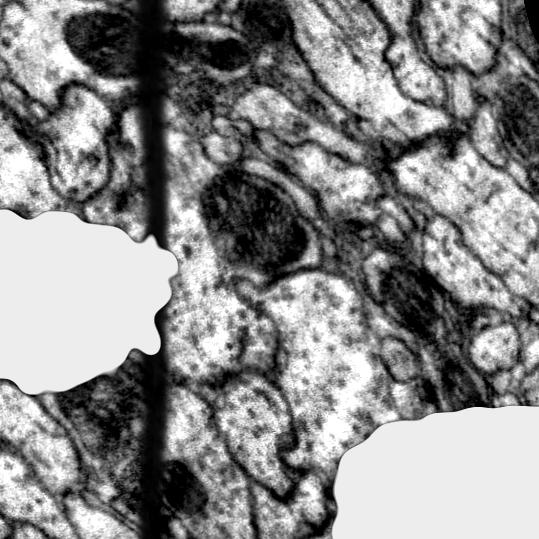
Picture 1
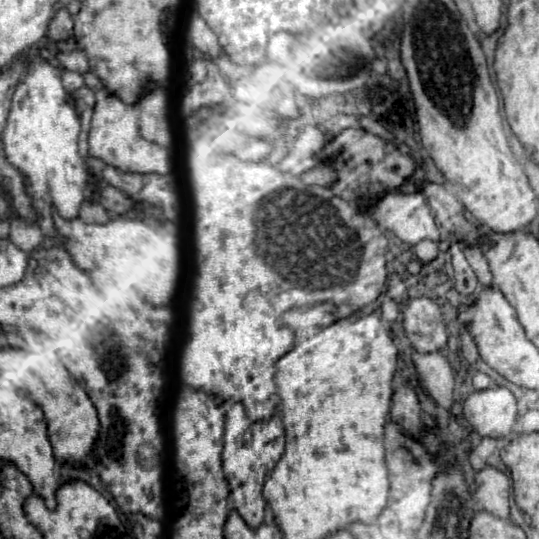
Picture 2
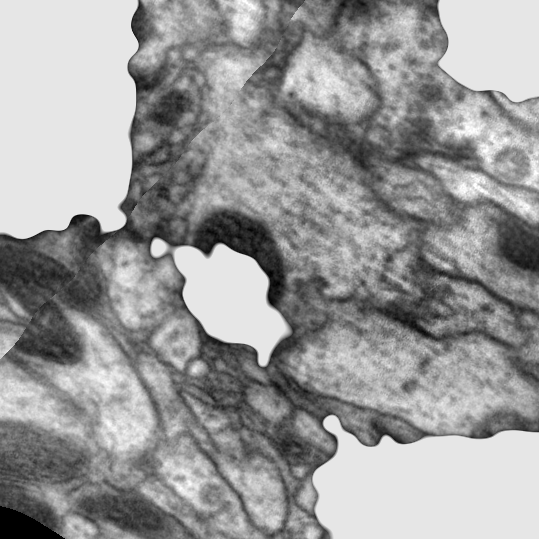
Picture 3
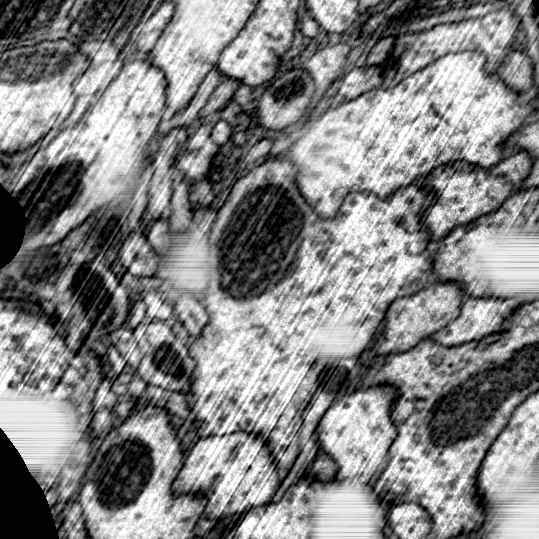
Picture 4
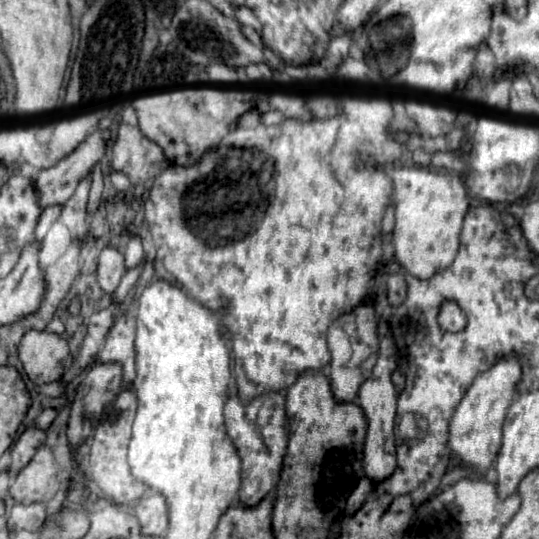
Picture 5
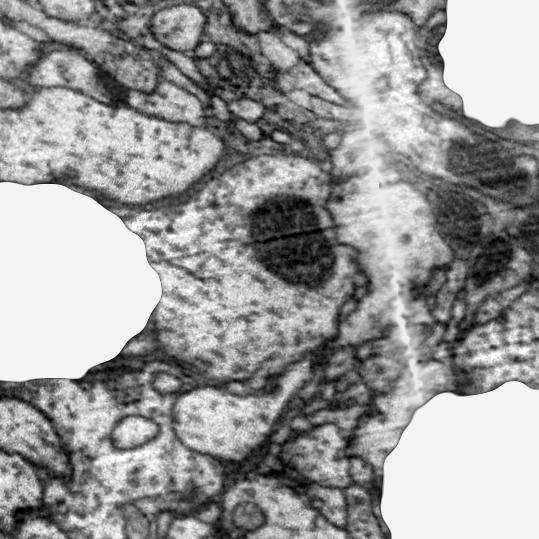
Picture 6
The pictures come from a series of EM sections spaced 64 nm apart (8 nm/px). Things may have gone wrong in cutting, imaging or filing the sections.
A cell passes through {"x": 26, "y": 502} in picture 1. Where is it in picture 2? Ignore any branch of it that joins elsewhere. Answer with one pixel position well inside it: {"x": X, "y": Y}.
{"x": 9, "y": 421}

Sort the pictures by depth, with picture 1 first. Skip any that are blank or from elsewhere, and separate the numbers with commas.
1, 4, 2, 3, 5, 6

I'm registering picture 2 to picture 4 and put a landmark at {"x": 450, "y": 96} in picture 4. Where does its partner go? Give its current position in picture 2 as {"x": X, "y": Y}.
{"x": 343, "y": 471}

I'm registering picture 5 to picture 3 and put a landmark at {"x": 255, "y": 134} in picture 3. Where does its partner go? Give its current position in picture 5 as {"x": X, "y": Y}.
{"x": 359, "y": 160}

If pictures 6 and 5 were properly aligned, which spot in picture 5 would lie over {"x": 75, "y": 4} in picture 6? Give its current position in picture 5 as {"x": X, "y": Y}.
{"x": 43, "y": 466}

